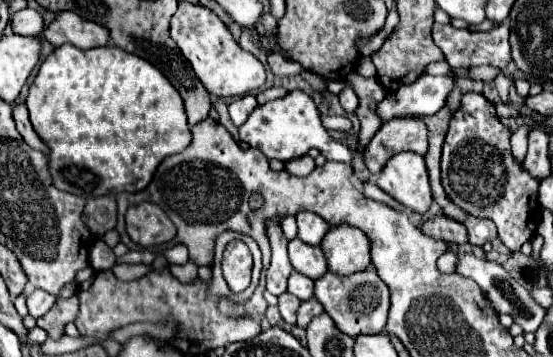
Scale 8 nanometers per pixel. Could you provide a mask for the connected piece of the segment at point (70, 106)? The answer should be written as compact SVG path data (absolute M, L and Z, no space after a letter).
M73 44L55 48L41 64L25 104L35 132L49 146L49 172L55 188L85 200L115 192L145 190L161 160L181 152L191 142L179 92L147 60L113 44L91 50L81 50Z

